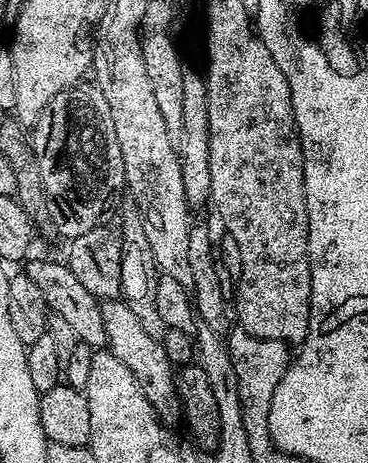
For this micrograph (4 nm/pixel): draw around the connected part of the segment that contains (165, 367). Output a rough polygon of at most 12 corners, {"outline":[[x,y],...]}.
{"outline":[[124,299],[104,301],[108,351],[162,425],[183,413],[175,367]]}

